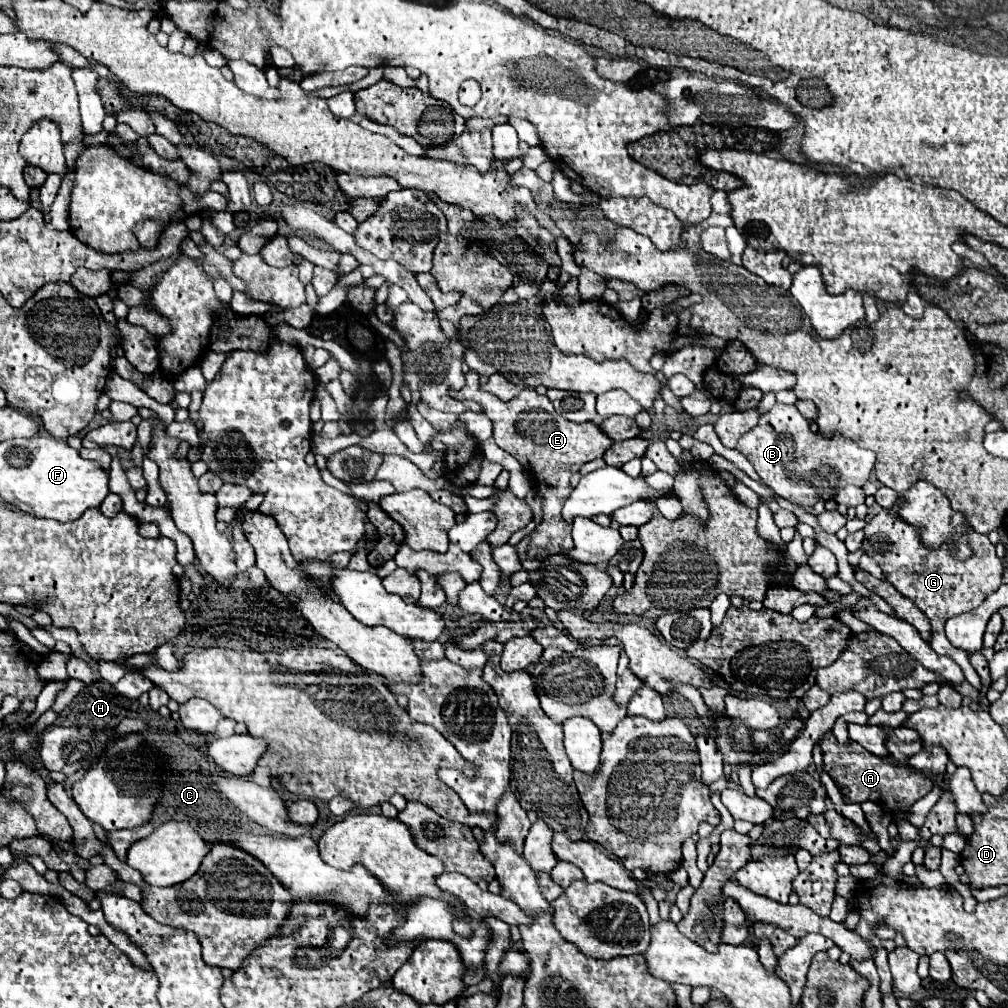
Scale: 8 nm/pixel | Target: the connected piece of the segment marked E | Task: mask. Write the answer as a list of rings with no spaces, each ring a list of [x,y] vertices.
[[[474,370],[468,372],[466,386],[460,392],[452,390],[450,394],[454,394],[454,398],[458,400],[474,400],[482,404],[484,414],[494,424],[494,442],[524,466],[524,470],[530,474],[530,480],[534,474],[532,486],[542,498],[542,522],[530,534],[530,548],[540,550],[536,560],[544,560],[550,554],[564,554],[572,550],[572,522],[566,522],[562,518],[562,504],[572,492],[570,476],[576,474],[586,462],[602,458],[602,454],[612,446],[612,440],[594,422],[576,424],[562,418],[554,410],[552,402],[546,396],[538,396],[534,390],[522,388],[522,392],[514,400],[500,402],[494,394],[480,390],[478,374]]]

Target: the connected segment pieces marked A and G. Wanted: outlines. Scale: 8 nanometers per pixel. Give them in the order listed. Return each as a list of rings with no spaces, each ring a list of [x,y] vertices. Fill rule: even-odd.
[[[830,730],[822,736],[820,750],[822,750],[822,770],[836,782],[844,802],[860,804],[860,802],[870,800],[870,802],[884,806],[892,814],[898,814],[898,812],[908,812],[910,806],[916,800],[924,798],[934,786],[928,774],[918,772],[906,764],[892,762],[890,758],[872,756],[856,742],[848,742],[840,746]]]
[[[898,506],[892,510],[880,510],[864,528],[866,538],[862,542],[862,548],[866,550],[868,556],[876,558],[886,580],[906,598],[910,598],[930,620],[932,624],[932,640],[930,646],[936,650],[936,654],[946,654],[950,656],[964,672],[966,680],[974,688],[982,688],[982,678],[976,674],[972,668],[968,654],[954,648],[946,634],[944,634],[944,624],[948,618],[970,612],[978,608],[986,596],[992,594],[992,590],[998,590],[1002,586],[1002,572],[1004,566],[1000,558],[996,556],[994,544],[988,540],[988,536],[982,536],[970,528],[970,546],[974,548],[974,554],[970,560],[960,562],[950,556],[950,548],[942,546],[940,550],[930,550],[918,542],[918,530],[904,520],[898,518]]]

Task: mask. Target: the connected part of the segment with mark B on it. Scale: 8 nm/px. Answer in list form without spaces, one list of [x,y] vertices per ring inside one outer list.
[[[776,404],[770,412],[762,414],[760,422],[742,434],[736,450],[750,460],[758,476],[776,496],[804,508],[812,508],[818,500],[834,498],[834,494],[848,484],[864,486],[876,462],[874,452],[860,448],[856,442],[850,442],[850,438],[824,438],[822,434],[814,434],[798,408],[786,404]]]

